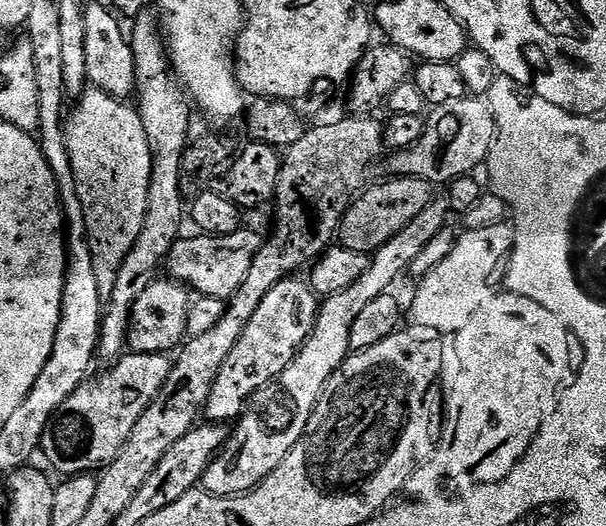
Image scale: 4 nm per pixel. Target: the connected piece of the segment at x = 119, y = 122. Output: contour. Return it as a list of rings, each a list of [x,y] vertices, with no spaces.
[[[93,87],[83,89],[75,101],[78,102],[75,103],[74,110],[71,113],[69,110],[64,121],[66,151],[70,156],[72,175],[82,204],[82,214],[86,220],[86,239],[90,242],[96,283],[99,290],[110,291],[114,288],[114,281],[128,251],[132,251],[136,239],[140,239],[140,227],[144,227],[154,153],[150,150],[144,125],[133,104]]]

